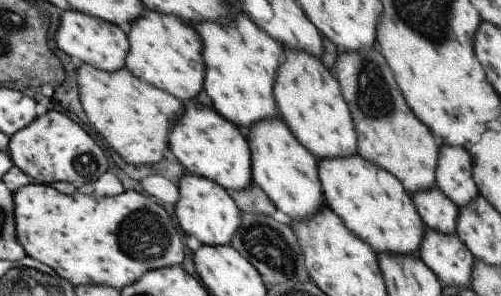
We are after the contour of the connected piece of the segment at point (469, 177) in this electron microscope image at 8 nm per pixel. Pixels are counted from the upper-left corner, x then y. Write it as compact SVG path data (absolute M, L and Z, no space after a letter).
M441 144L436 170L436 188L458 208L463 208L479 196L473 180L472 160L465 148Z

